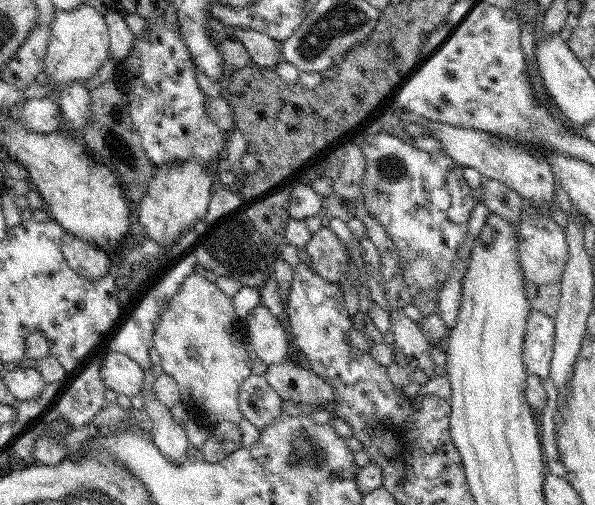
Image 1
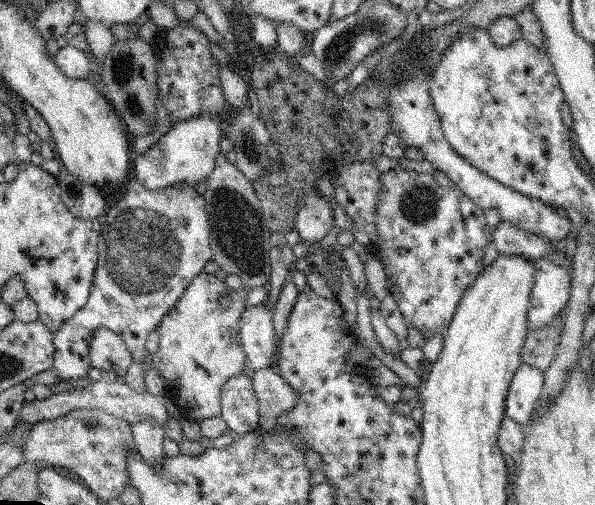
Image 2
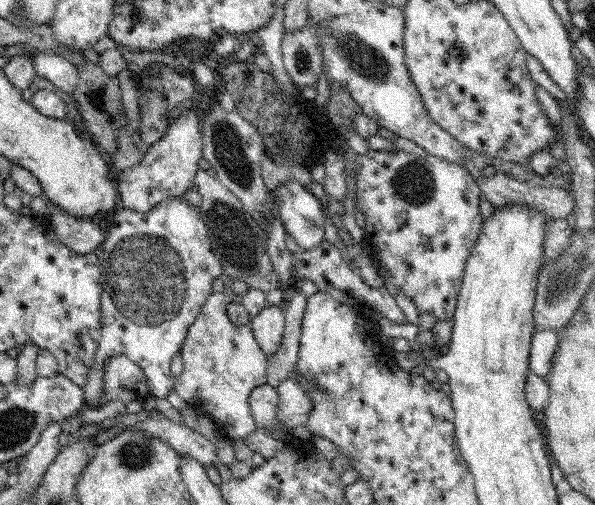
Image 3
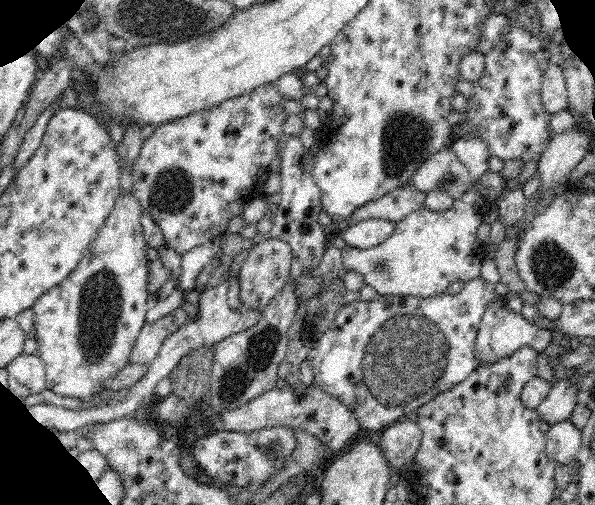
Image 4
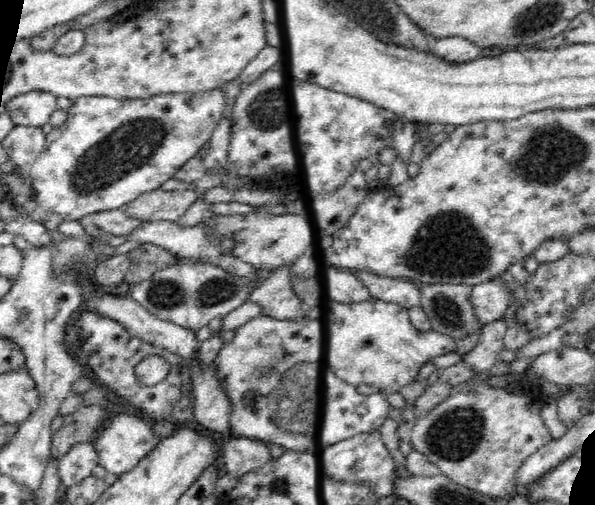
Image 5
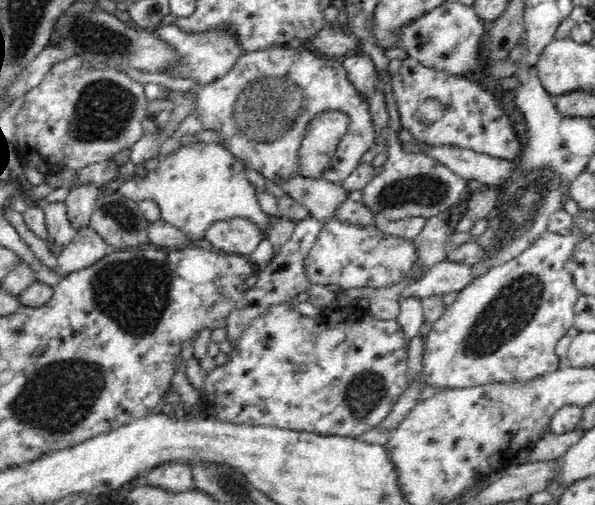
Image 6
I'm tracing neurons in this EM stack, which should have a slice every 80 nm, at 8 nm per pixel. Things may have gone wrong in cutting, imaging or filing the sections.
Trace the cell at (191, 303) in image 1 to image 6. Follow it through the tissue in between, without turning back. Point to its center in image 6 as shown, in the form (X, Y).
(201, 184)

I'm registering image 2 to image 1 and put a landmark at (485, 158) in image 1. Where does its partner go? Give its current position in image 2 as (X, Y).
(508, 206)

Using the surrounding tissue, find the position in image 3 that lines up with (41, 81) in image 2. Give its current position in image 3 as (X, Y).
(14, 130)

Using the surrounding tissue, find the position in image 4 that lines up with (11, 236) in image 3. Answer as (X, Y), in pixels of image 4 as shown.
(446, 498)

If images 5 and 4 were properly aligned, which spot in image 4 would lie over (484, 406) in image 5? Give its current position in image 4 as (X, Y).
(544, 222)

